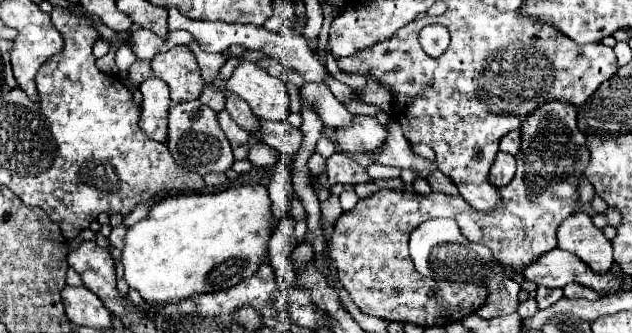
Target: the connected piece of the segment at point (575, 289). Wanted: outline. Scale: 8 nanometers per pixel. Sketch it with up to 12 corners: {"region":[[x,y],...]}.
{"region":[[579,283],[567,285],[563,289],[567,299],[593,301],[599,299],[589,287],[581,287]]}

